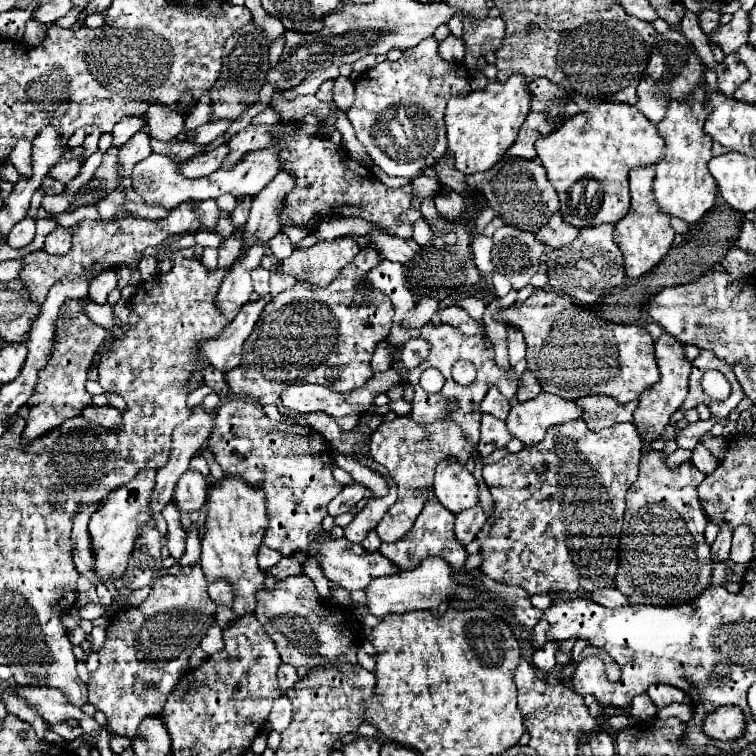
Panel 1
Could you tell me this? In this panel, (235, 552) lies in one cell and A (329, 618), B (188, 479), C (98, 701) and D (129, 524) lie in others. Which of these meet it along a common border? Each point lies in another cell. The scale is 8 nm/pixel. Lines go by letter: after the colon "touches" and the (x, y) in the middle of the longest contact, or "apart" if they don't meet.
A: touches (256, 600)
B: touches (206, 493)
C: touches (203, 572)
D: apart

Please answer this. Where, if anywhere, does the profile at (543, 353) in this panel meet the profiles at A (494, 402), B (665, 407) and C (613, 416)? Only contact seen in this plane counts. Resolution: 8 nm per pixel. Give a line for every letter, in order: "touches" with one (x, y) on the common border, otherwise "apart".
A: apart
B: touches (657, 368)
C: touches (607, 396)

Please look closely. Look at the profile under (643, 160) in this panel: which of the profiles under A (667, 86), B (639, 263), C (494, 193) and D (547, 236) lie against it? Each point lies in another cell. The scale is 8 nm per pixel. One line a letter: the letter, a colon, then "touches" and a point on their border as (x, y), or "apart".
A: touches (645, 115)
B: touches (628, 189)
C: touches (550, 182)
D: touches (567, 221)

